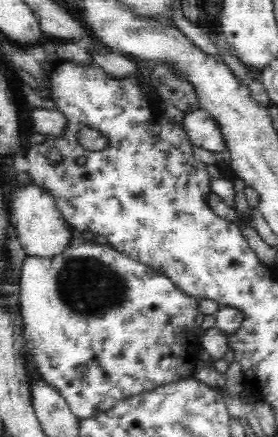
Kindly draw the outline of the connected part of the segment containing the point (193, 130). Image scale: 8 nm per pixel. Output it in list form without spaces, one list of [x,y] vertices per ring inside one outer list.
[[[203,108],[184,112],[182,127],[189,135],[192,145],[203,147],[214,153],[226,149],[219,125]]]

